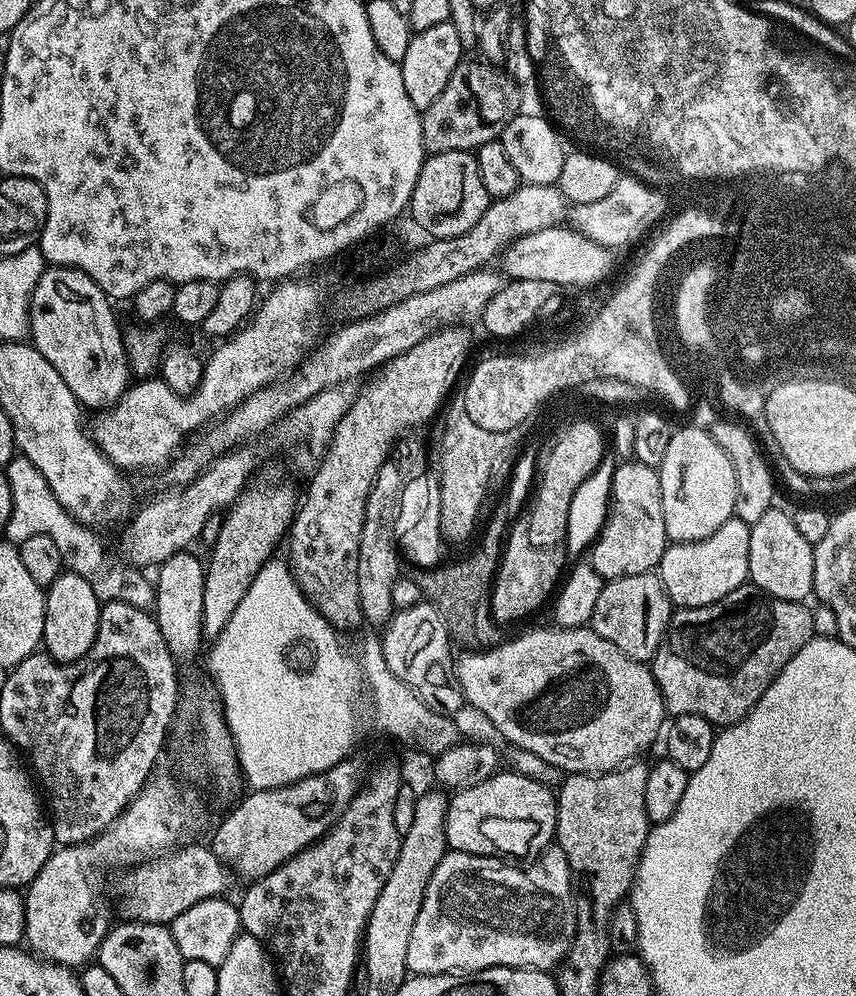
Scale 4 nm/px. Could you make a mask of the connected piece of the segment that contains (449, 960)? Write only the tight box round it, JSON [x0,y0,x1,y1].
[406,846,578,975]

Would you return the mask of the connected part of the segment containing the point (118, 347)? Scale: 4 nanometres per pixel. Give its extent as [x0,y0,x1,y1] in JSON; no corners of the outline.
[28,267,130,410]

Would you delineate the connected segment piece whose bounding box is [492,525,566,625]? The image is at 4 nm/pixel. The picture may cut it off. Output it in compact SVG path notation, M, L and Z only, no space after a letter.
M512 525L492 586L492 617L501 625L538 611L544 603L547 605L566 568L560 552L532 552L533 548L528 548L528 540L524 538L525 536L520 536L520 528Z

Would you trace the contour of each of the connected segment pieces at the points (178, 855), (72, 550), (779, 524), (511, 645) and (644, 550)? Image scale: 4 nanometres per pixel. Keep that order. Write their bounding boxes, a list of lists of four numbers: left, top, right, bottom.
[[120,842,230,925],[4,454,156,611],[748,506,814,601],[454,626,666,774],[590,458,669,582]]

